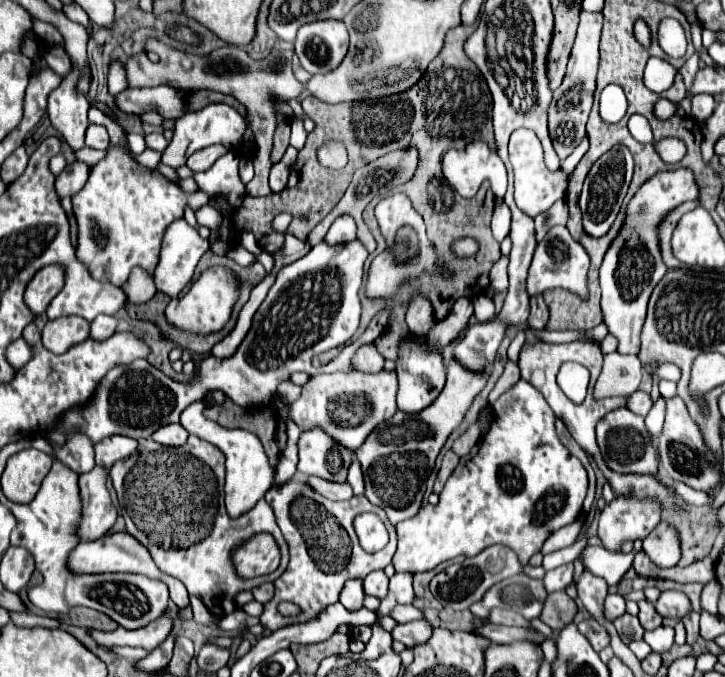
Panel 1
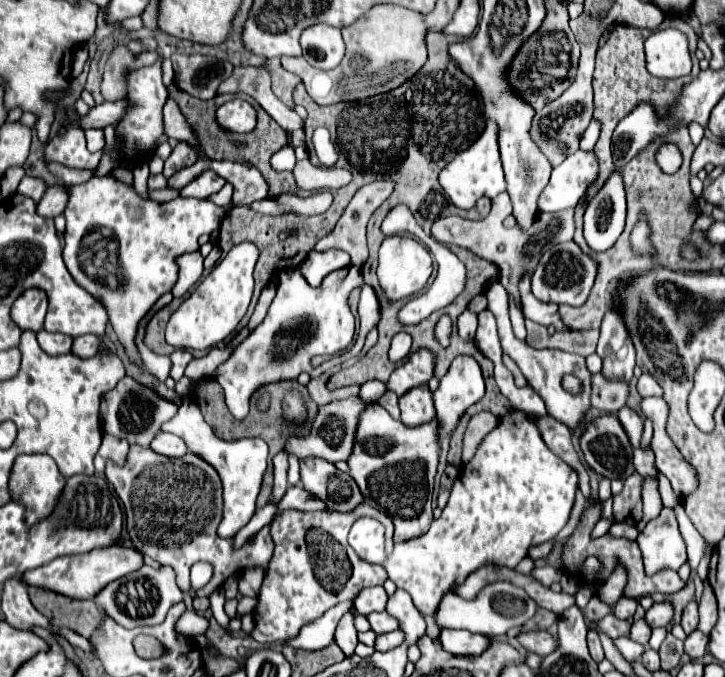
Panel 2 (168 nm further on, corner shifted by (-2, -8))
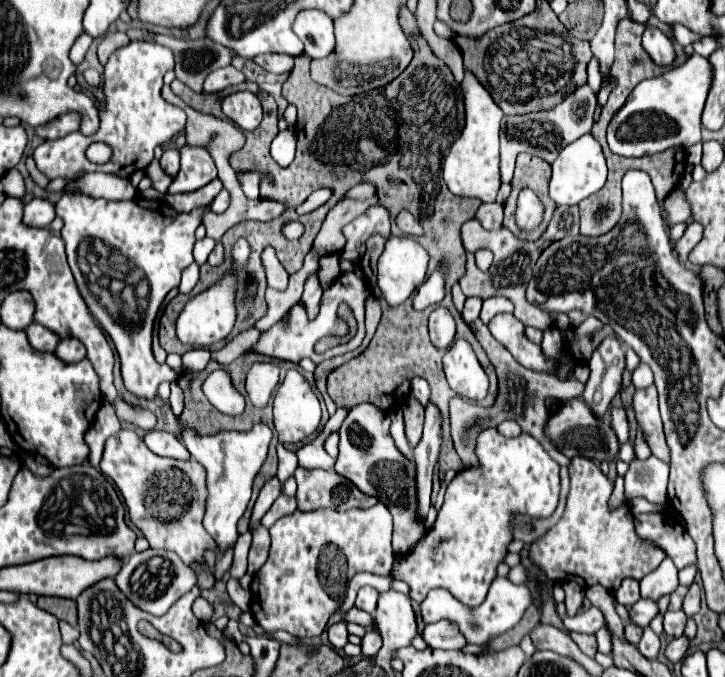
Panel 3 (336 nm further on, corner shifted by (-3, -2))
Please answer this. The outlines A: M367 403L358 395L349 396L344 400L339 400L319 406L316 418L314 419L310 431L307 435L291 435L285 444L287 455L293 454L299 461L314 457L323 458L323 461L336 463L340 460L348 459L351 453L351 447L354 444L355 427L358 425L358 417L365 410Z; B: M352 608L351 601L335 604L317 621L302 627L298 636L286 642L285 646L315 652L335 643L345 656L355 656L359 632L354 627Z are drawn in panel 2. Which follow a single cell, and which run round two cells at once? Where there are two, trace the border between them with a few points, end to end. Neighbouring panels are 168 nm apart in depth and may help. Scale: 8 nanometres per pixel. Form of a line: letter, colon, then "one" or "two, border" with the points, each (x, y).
A: one
B: two, border (350, 611), (338, 621), (333, 634), (333, 642)

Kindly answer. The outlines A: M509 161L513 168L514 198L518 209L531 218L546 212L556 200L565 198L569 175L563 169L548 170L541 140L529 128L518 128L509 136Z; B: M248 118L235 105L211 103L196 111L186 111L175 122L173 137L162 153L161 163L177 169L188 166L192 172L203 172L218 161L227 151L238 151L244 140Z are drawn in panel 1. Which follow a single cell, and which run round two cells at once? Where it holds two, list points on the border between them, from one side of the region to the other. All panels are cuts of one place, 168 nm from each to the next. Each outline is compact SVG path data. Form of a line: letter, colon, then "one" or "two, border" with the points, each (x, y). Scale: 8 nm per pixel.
A: one
B: two, border (226, 151), (221, 145), (208, 145), (194, 151), (187, 158), (186, 164)

